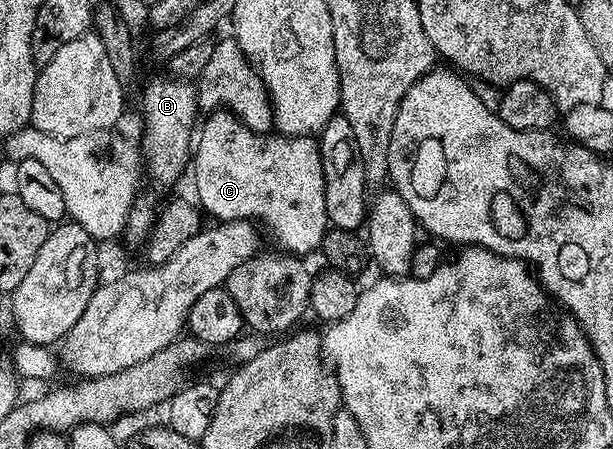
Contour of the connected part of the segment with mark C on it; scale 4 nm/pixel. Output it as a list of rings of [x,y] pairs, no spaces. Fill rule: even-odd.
[[[226,108],[208,113],[204,118],[207,119],[204,122],[202,119],[193,146],[195,194],[199,197],[202,213],[212,214],[215,217],[212,219],[219,222],[236,222],[242,218],[254,220],[266,233],[267,230],[271,233],[280,251],[296,256],[308,256],[315,249],[316,253],[329,229],[325,212],[325,176],[318,141],[311,136],[284,136],[278,132],[258,134]]]

